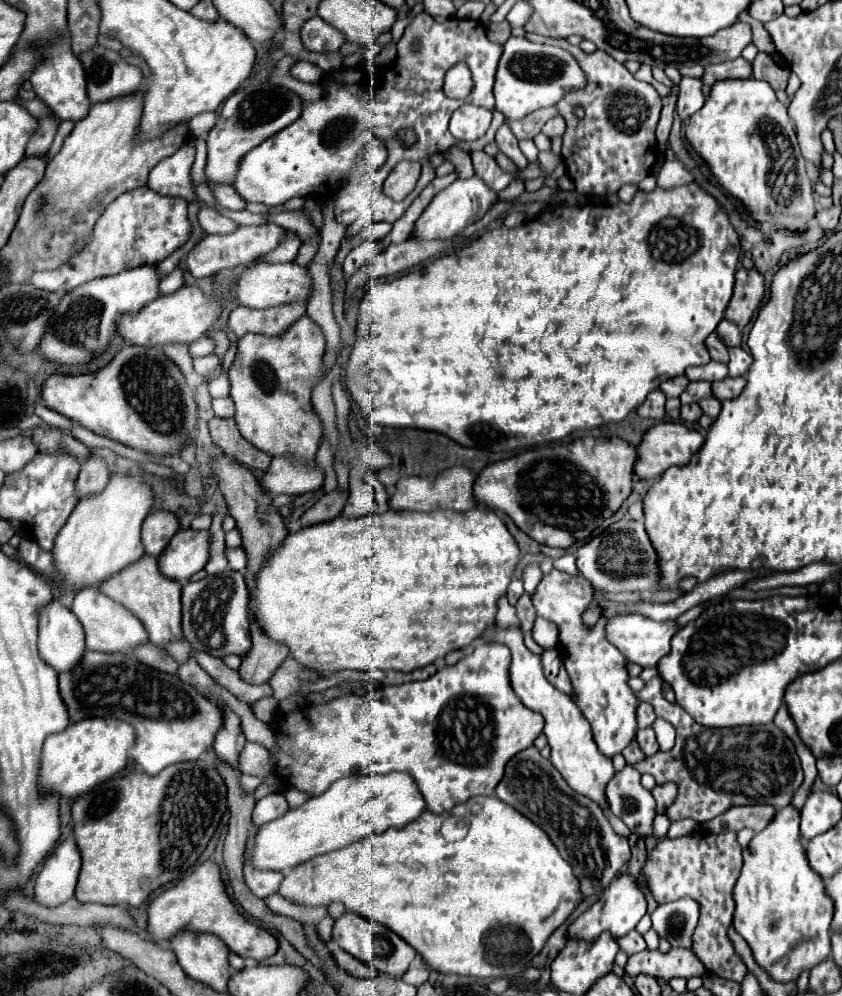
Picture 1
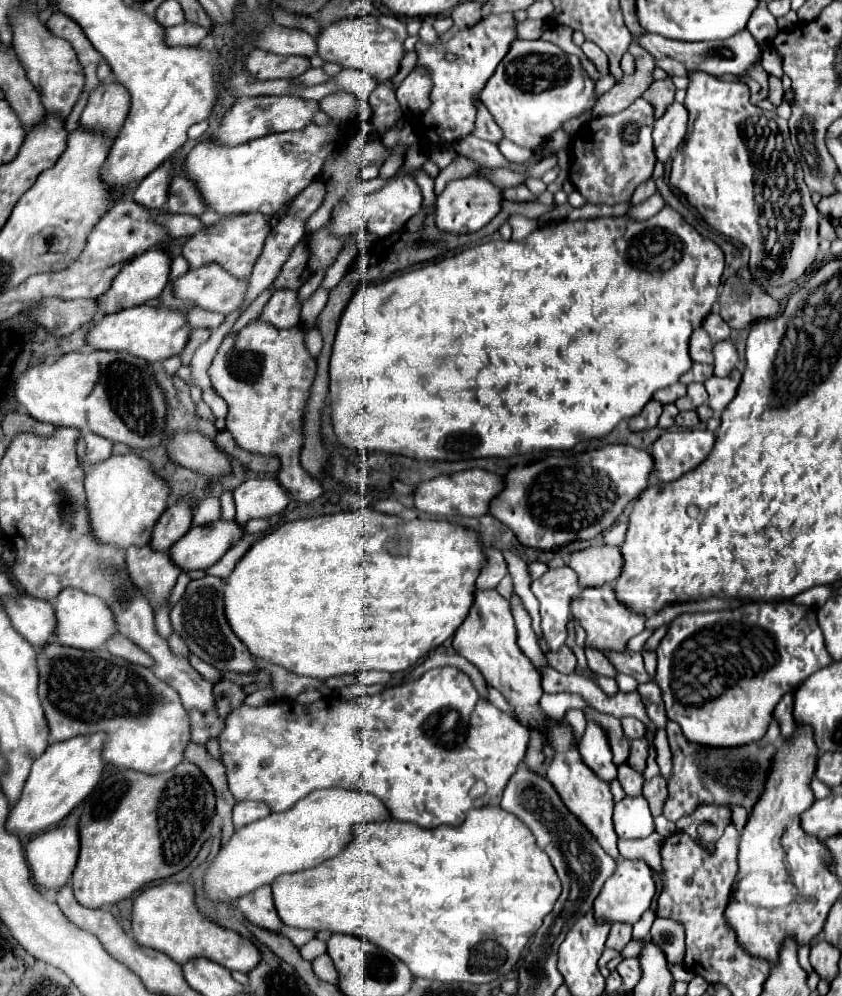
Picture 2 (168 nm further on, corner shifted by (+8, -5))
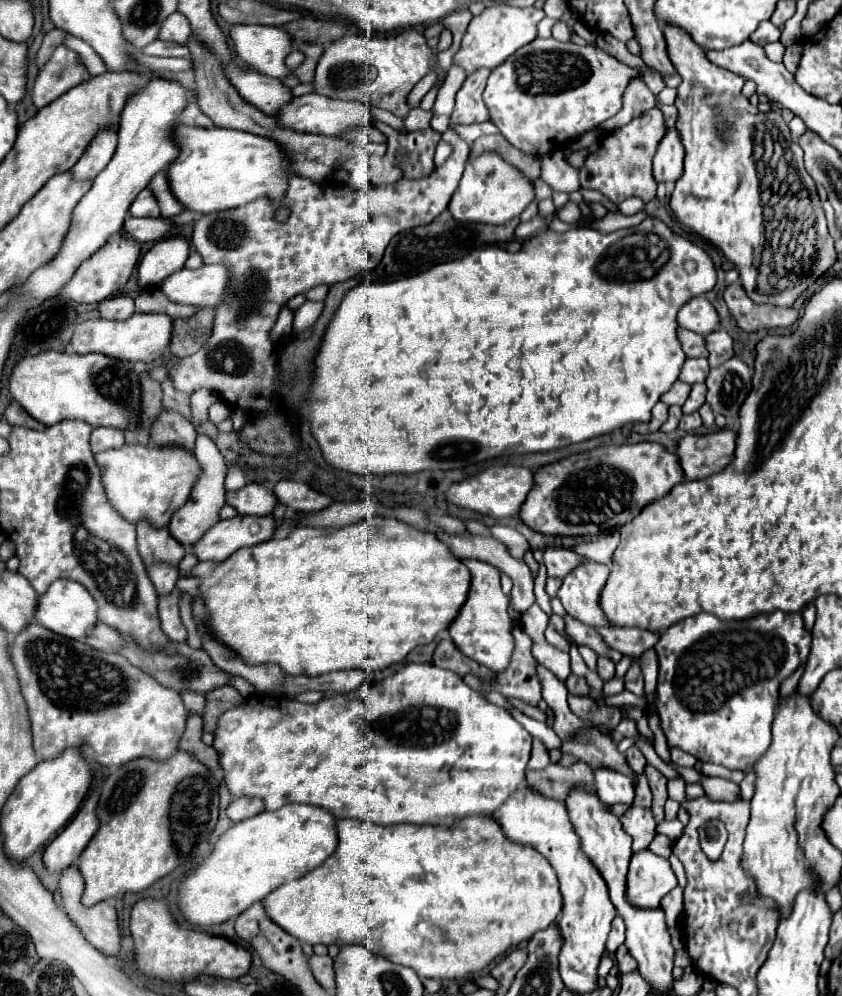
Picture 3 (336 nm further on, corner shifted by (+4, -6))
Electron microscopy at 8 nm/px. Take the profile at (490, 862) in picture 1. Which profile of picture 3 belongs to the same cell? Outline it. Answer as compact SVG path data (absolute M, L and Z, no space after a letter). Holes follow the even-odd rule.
M473 816L473 820L461 820L461 824L457 824L457 828L433 828L433 826L419 826L419 824L379 826L379 824L373 824L373 822L345 818L345 820L337 822L337 832L339 832L339 846L333 852L333 856L329 856L313 872L275 888L263 900L265 912L271 916L271 920L301 942L325 944L325 946L327 944L337 944L337 946L363 944L371 952L377 952L379 956L385 956L387 960L393 960L397 964L405 964L405 966L413 968L421 980L425 980L425 978L453 980L453 978L465 978L469 974L481 972L497 956L505 954L511 948L517 948L521 942L529 940L535 932L545 930L549 924L553 924L557 920L557 916L561 912L563 898L561 898L559 882L557 882L557 876L555 876L551 864L535 848L511 842L503 834L501 824L491 816Z

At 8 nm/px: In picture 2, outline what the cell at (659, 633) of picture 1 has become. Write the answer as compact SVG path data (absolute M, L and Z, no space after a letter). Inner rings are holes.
M609 583L601 587L585 587L579 595L571 601L571 615L579 621L579 625L587 633L587 647L591 649L625 649L625 641L635 637L645 629L645 617L633 615L625 609L617 599L615 591Z

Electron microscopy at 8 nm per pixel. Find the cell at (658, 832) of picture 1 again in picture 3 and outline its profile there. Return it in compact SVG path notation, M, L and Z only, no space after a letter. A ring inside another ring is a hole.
M675 818L675 820L663 820L661 824L657 824L657 834L665 834L671 840L677 840L683 834L683 824Z

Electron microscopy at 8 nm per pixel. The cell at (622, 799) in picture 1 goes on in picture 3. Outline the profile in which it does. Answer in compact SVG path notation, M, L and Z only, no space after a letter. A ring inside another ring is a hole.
M631 806L623 816L621 816L621 824L625 828L625 832L633 838L633 850L639 852L643 848L649 846L649 842L655 836L655 820L653 820L653 812L649 808L637 808Z

